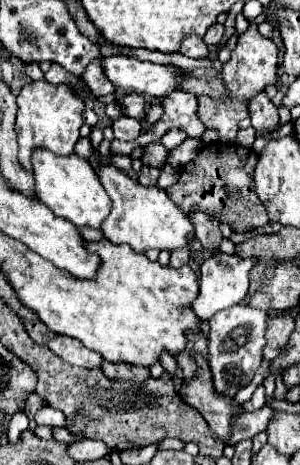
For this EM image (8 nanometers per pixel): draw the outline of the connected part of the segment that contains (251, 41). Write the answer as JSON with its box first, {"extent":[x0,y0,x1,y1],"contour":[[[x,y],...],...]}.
{"extent":[197,24,279,144],"contour":[[[251,24],[237,38],[237,46],[231,52],[229,62],[225,62],[223,70],[219,72],[219,76],[223,78],[223,84],[227,88],[227,98],[218,100],[206,95],[197,96],[197,116],[199,116],[199,120],[203,122],[203,126],[207,130],[217,130],[219,132],[221,144],[233,144],[235,142],[239,118],[249,116],[247,100],[253,98],[255,94],[259,94],[265,86],[275,84],[275,80],[277,80],[277,56],[279,56],[277,46],[269,38],[261,36],[257,32],[257,26]]]}

